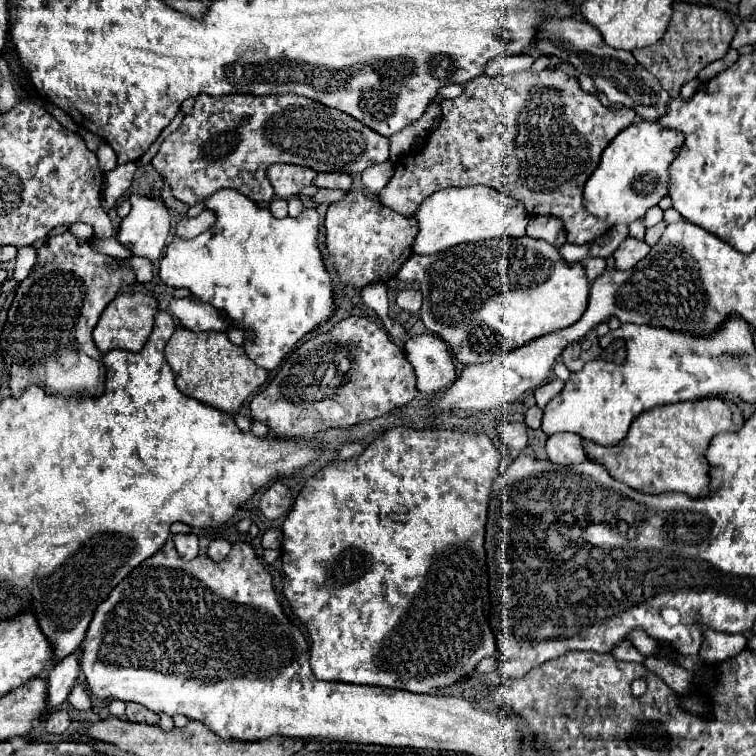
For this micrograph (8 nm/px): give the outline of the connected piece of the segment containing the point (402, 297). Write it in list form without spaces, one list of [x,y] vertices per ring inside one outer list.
[[[411,288],[411,290],[401,290],[397,294],[397,304],[405,310],[411,310],[411,312],[417,312],[421,308],[421,292]]]

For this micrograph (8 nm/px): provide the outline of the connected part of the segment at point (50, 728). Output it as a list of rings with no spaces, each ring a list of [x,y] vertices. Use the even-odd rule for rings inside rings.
[[[59,710],[47,718],[47,732],[49,734],[63,734],[69,728],[69,714]]]

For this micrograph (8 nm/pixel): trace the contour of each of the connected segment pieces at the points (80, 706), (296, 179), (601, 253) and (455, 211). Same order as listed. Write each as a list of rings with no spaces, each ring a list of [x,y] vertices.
[[[77,684],[75,690],[69,694],[67,700],[69,700],[77,710],[87,710],[87,708],[93,706],[93,704],[91,704],[91,694],[87,692],[85,684]]]
[[[273,164],[267,170],[267,178],[275,188],[275,196],[289,202],[289,216],[297,216],[303,210],[299,194],[305,186],[313,182],[315,176],[317,176],[315,170],[295,164]]]
[[[617,224],[617,226],[609,228],[601,236],[601,246],[599,246],[599,240],[595,240],[591,244],[591,256],[593,258],[607,258],[607,256],[611,256],[617,250],[617,246],[625,240],[627,234],[629,234],[629,228],[625,224]]]
[[[469,186],[469,188],[445,188],[433,192],[425,198],[415,212],[419,234],[413,240],[413,252],[421,256],[437,254],[449,250],[463,242],[479,242],[487,238],[521,238],[525,236],[525,226],[529,222],[527,210],[521,202],[493,190],[489,186]]]

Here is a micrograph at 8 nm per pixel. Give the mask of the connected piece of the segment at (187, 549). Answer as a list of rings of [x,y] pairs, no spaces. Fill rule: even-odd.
[[[173,534],[171,540],[181,558],[193,560],[199,554],[199,538],[195,534]]]

